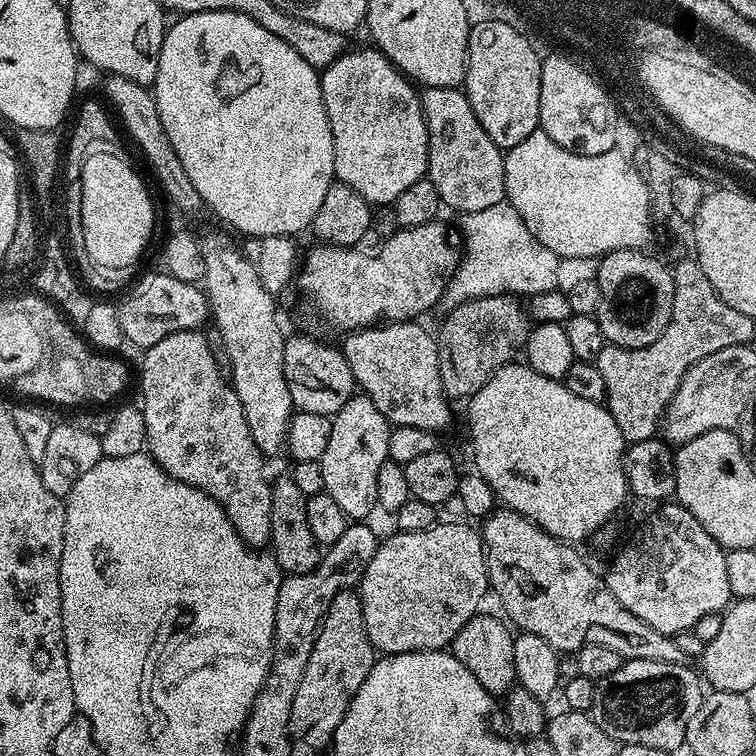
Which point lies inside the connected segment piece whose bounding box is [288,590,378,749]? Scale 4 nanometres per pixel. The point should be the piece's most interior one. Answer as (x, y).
(343, 654)

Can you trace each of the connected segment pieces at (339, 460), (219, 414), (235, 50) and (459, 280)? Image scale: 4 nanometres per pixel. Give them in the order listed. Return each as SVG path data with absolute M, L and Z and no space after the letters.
M357 394L331 417L332 429L330 430L330 442L326 442L326 450L322 450L322 458L319 460L322 466L322 482L324 491L338 502L338 507L347 514L349 521L364 522L369 519L372 511L377 511L378 505L378 470L388 461L388 447L390 446L390 434L392 428L388 419L370 402L370 398L363 394Z
M203 331L179 332L162 338L154 346L143 349L140 360L140 396L146 434L148 435L147 455L166 470L176 480L186 482L202 490L210 498L217 500L228 516L245 545L257 550L263 549L272 539L270 534L270 494L272 485L269 477L264 477L266 457L258 450L246 426L246 414L238 394L232 388L222 371L222 364L216 361Z
M189 12L173 19L164 34L161 53L158 55L158 72L154 83L154 95L158 114L162 118L162 126L166 126L166 135L170 137L170 146L174 146L174 154L178 154L178 162L182 162L190 182L194 182L194 190L198 190L205 205L216 216L221 216L229 229L237 228L245 232L245 237L254 236L291 236L295 237L311 225L314 214L318 214L318 206L322 206L322 198L326 198L326 190L336 180L334 170L334 138L330 134L330 118L326 118L326 102L322 102L322 86L320 72L305 62L299 54L282 38L270 34L270 30L258 26L254 18L246 18L246 14L237 12Z
M505 202L490 206L486 210L470 212L461 220L464 221L458 224L458 228L462 233L462 255L455 272L444 286L442 304L443 307L446 306L445 309L451 310L468 300L480 299L483 296L509 293L517 298L527 298L534 294L557 291L557 269L561 257L554 254L550 246L542 246L542 242L538 242L538 238L534 238L534 234L526 230L526 222L522 222L512 204Z

